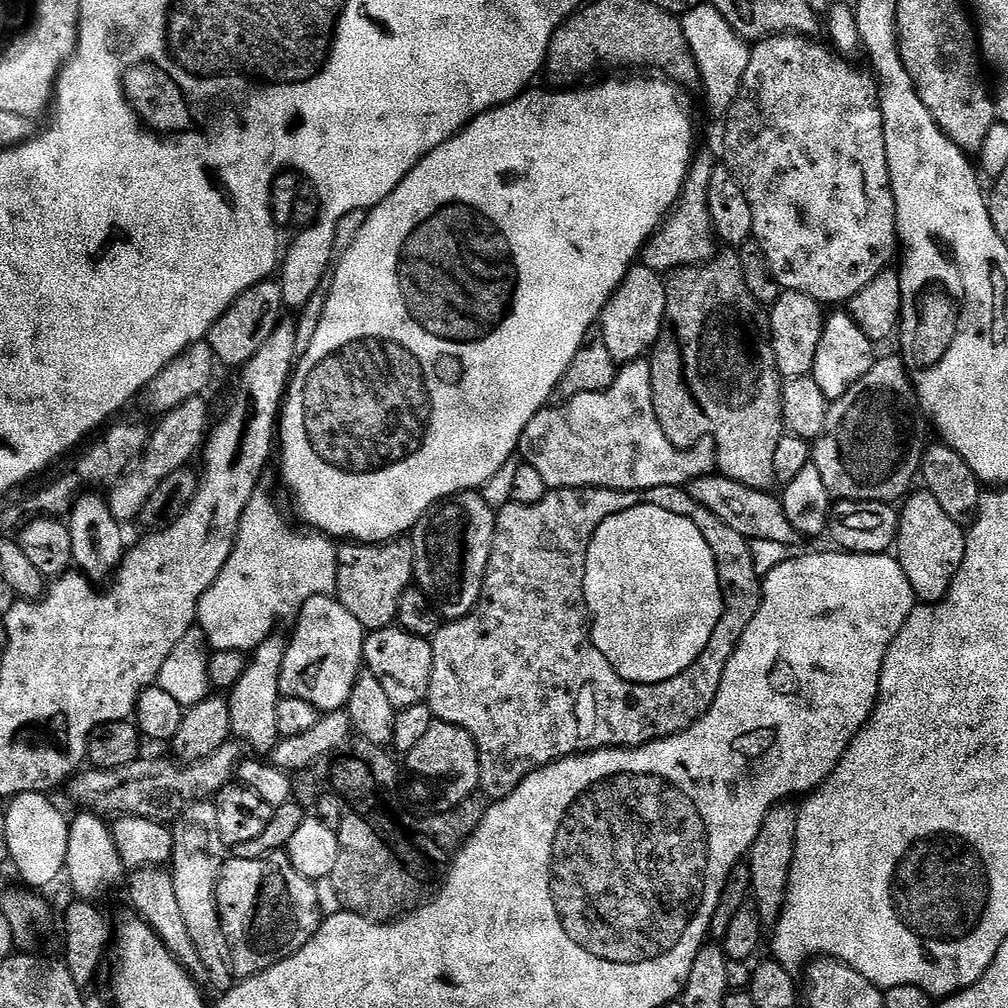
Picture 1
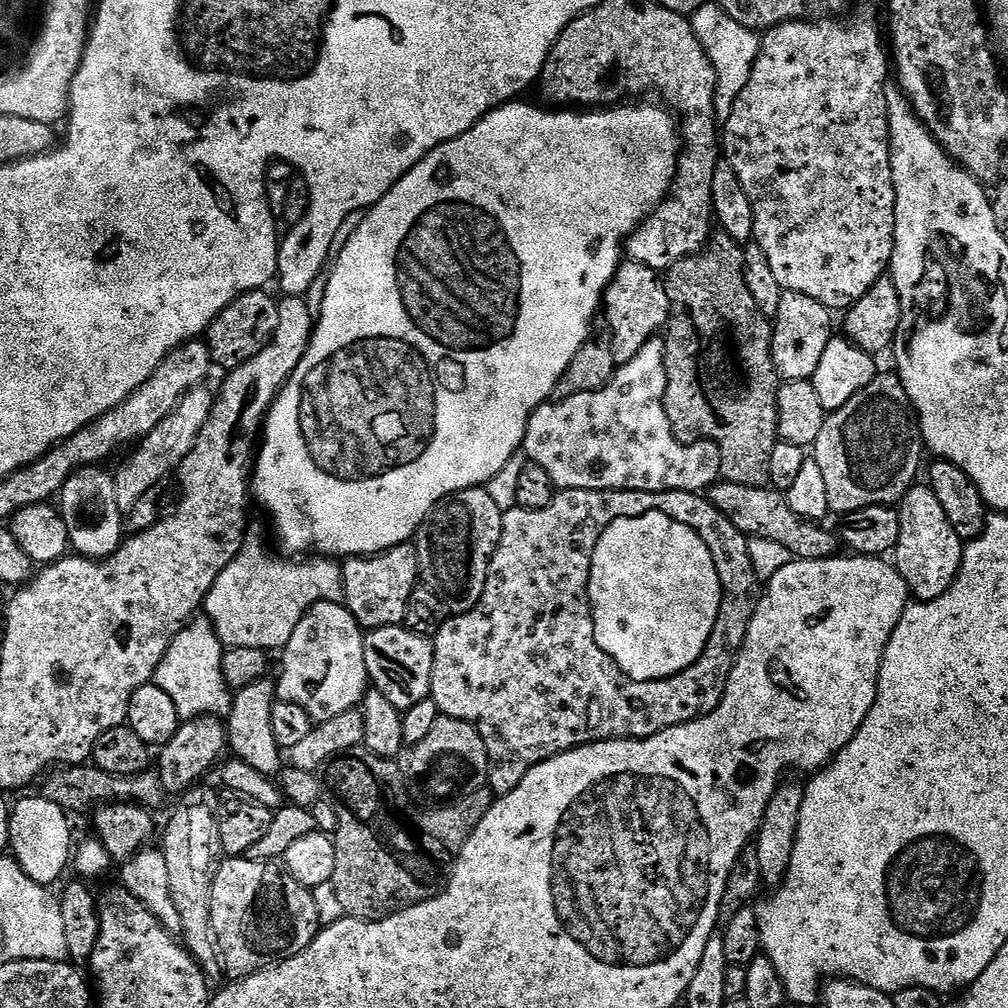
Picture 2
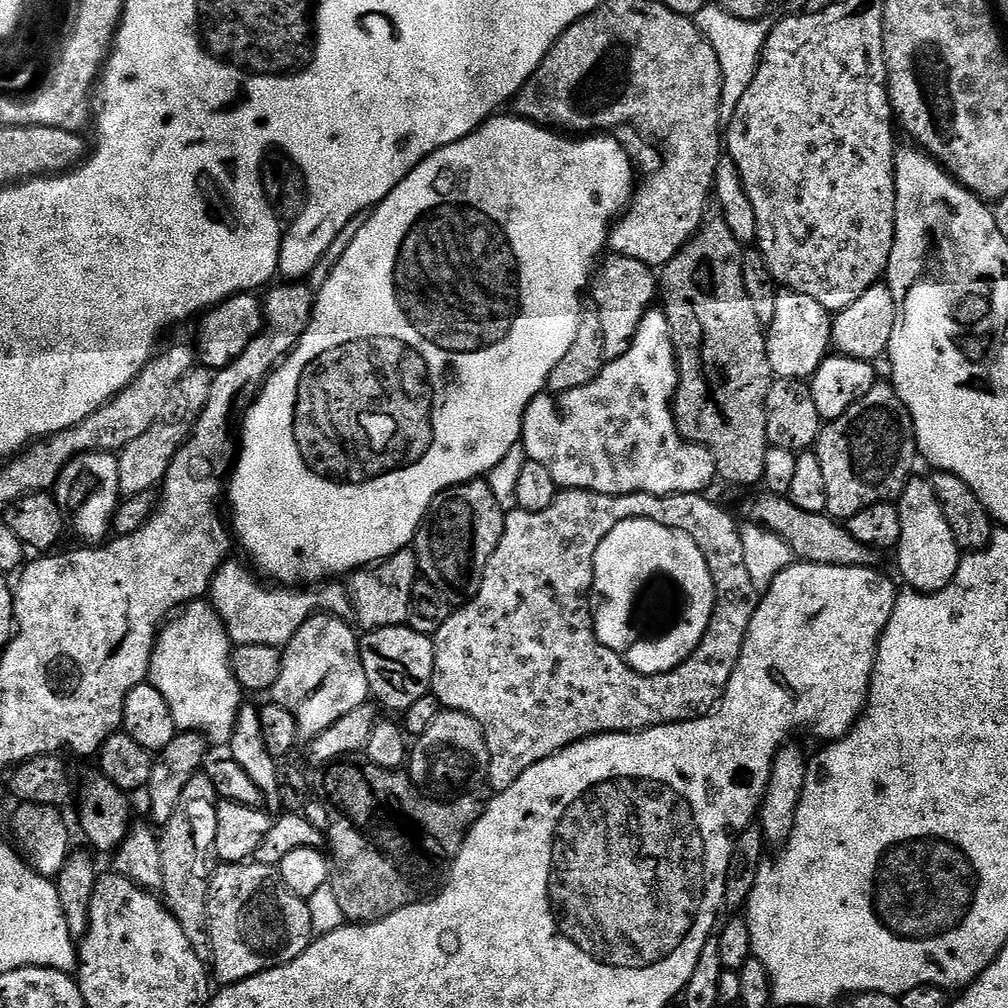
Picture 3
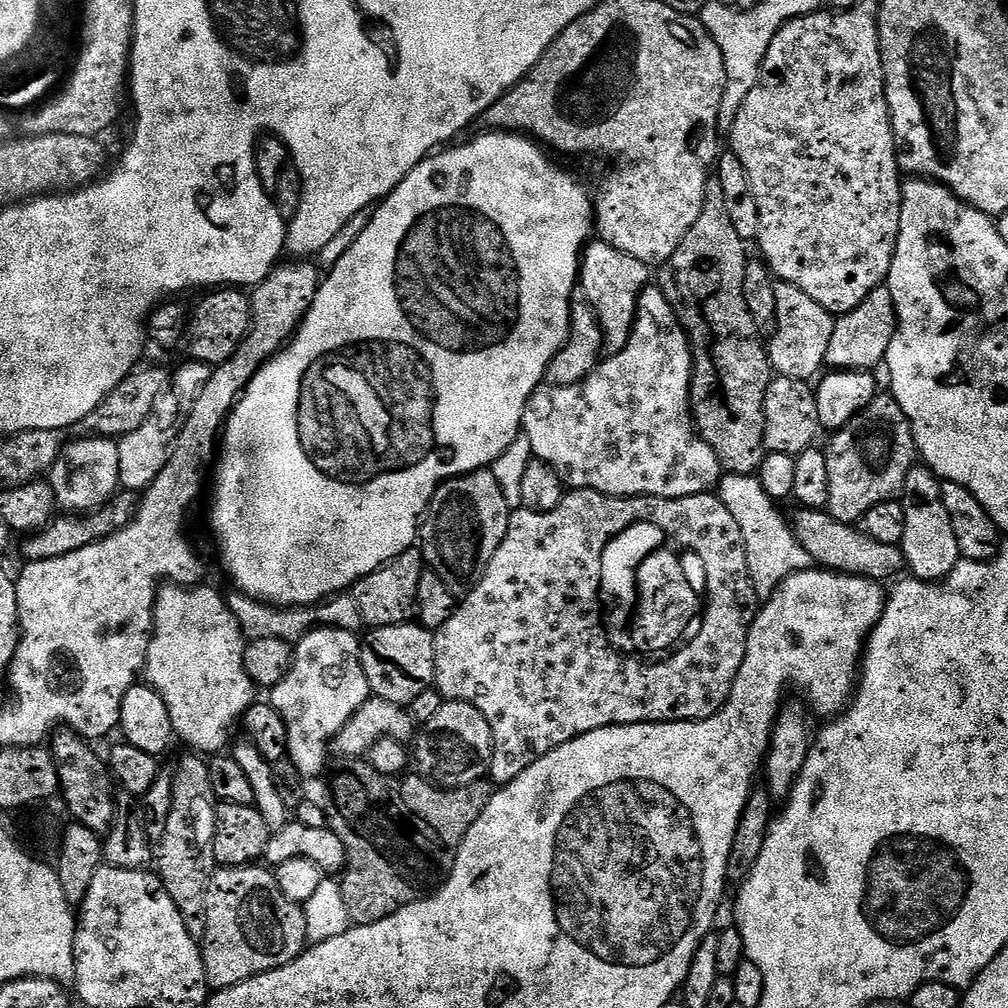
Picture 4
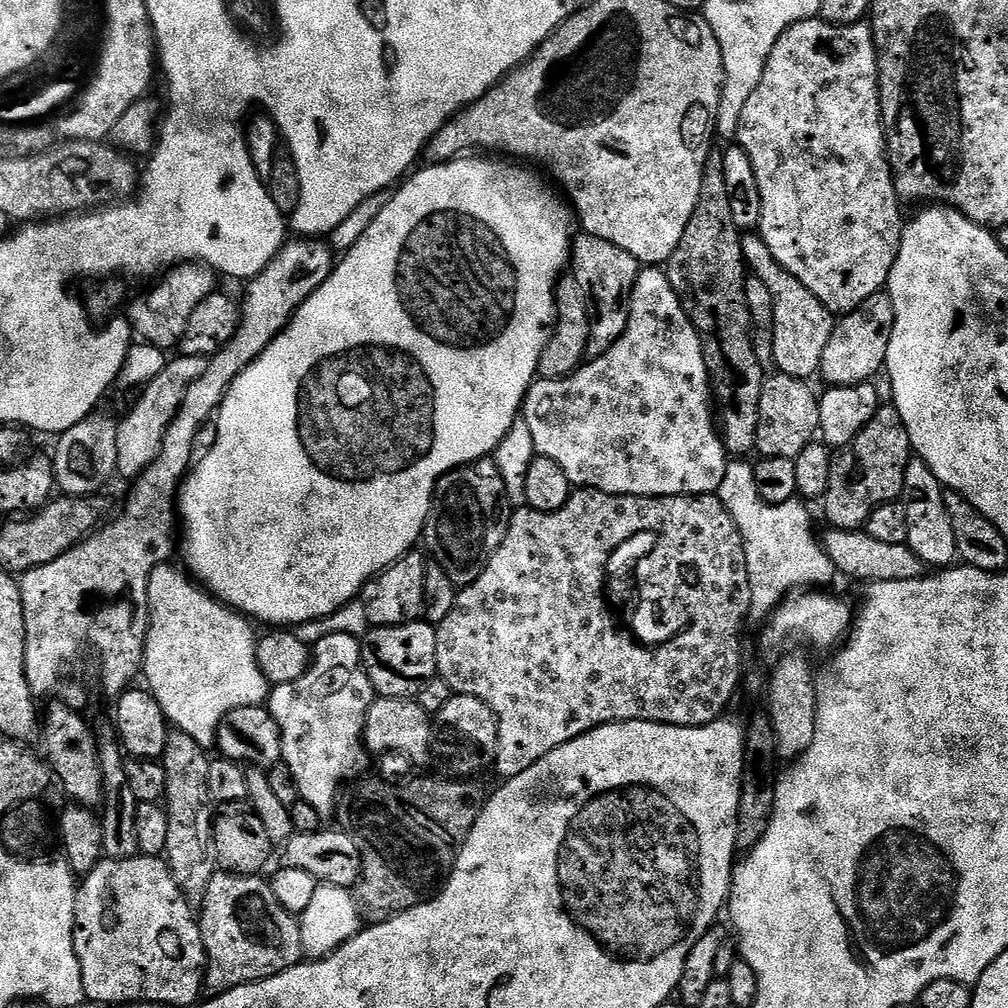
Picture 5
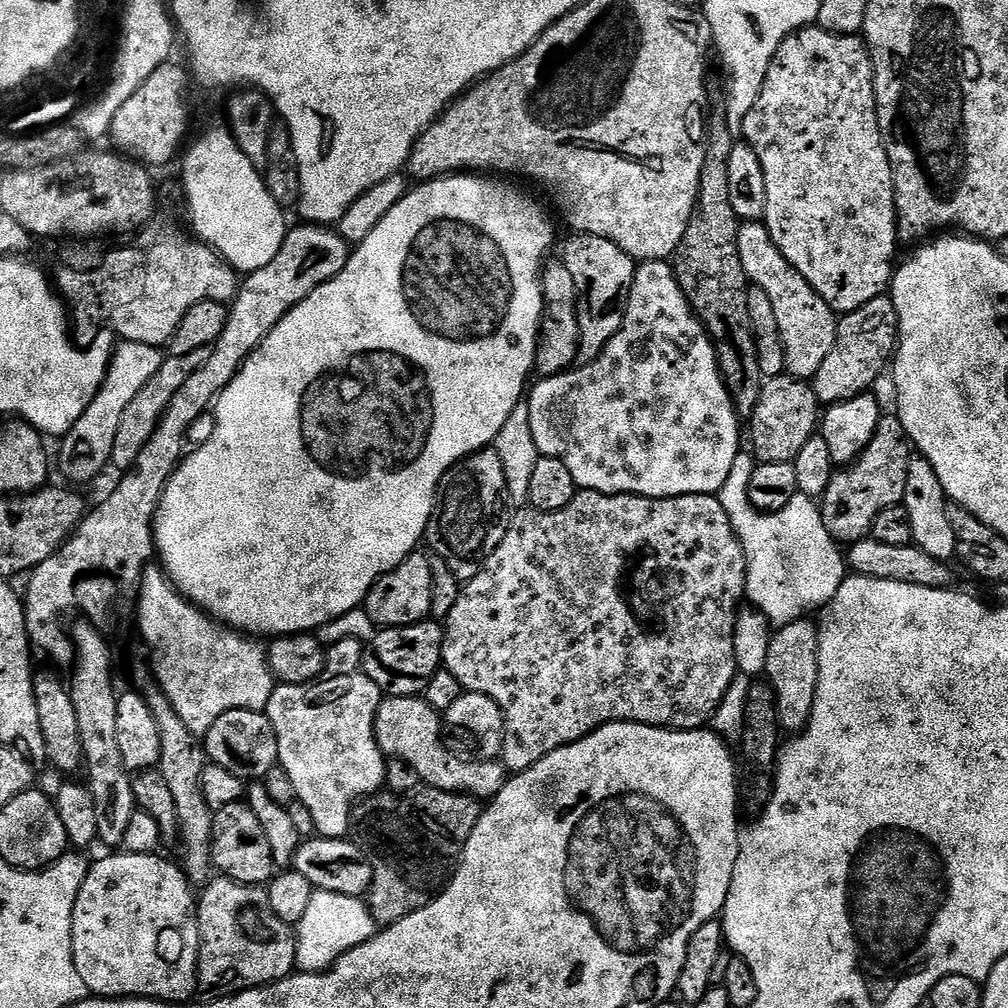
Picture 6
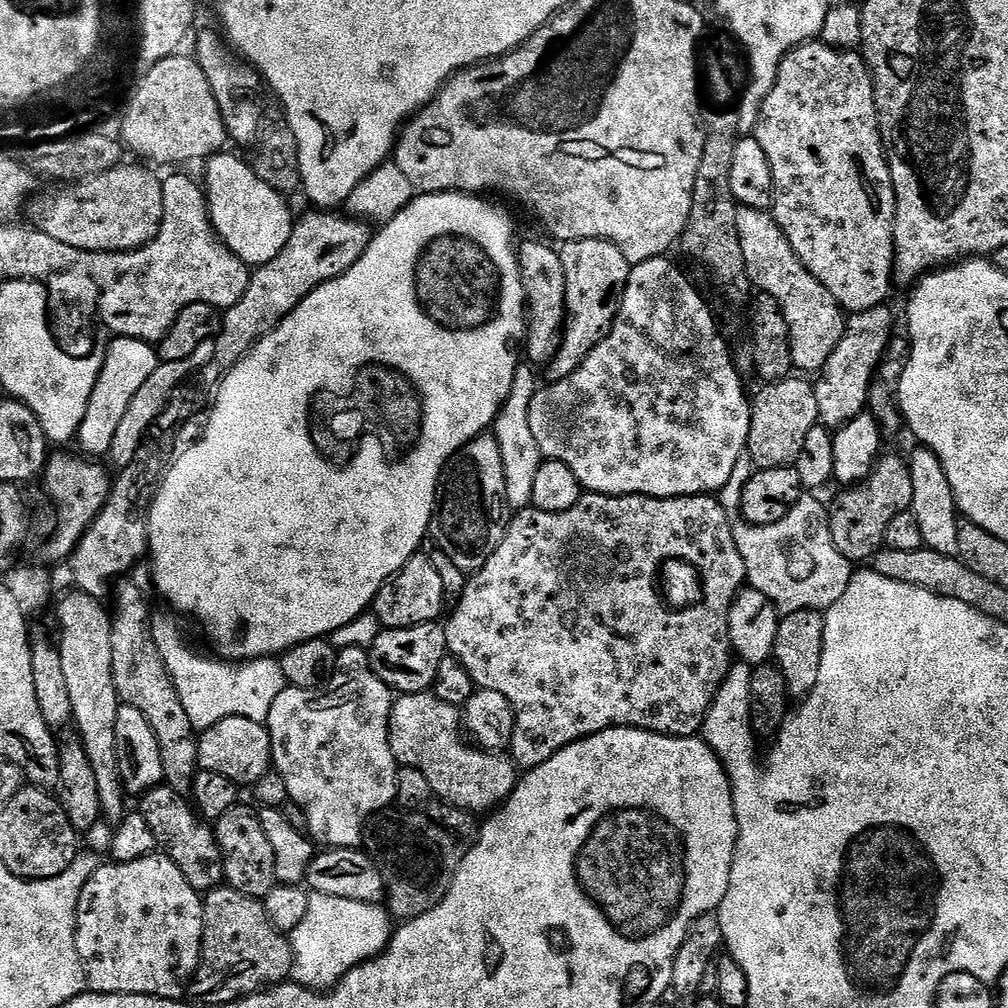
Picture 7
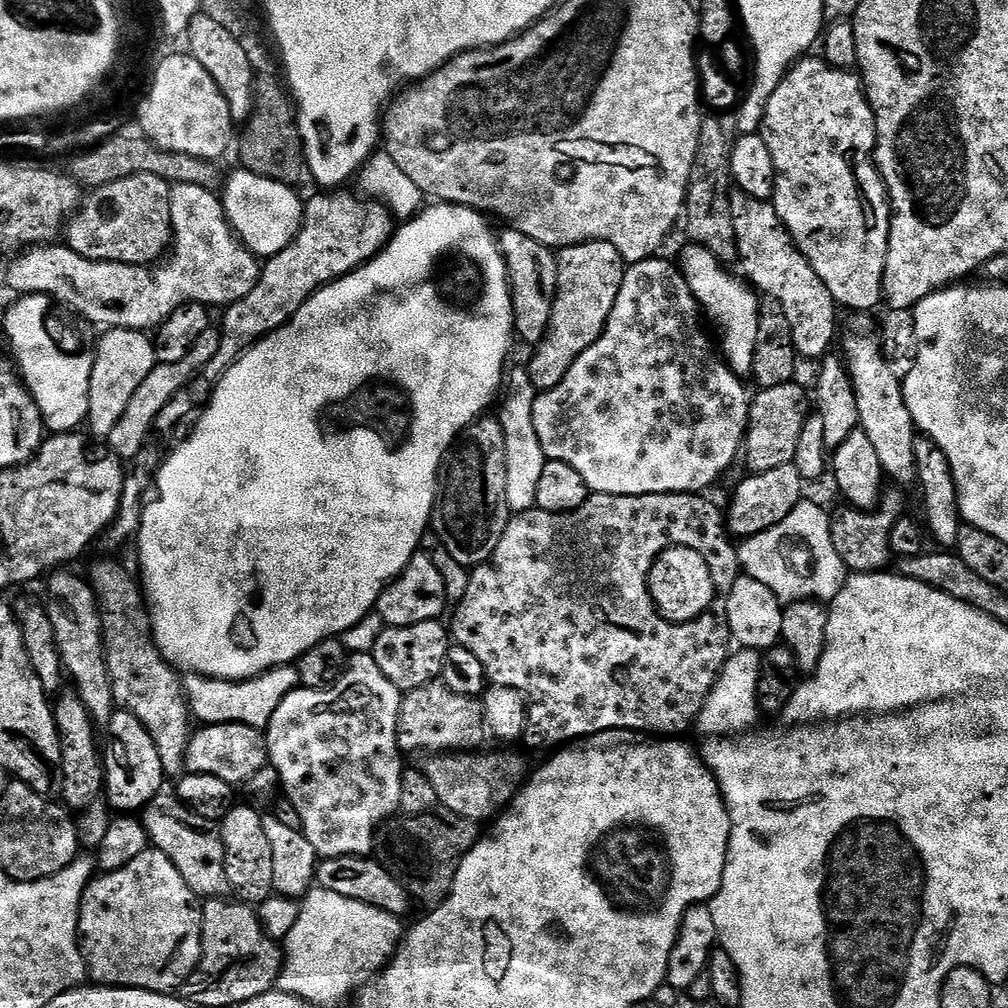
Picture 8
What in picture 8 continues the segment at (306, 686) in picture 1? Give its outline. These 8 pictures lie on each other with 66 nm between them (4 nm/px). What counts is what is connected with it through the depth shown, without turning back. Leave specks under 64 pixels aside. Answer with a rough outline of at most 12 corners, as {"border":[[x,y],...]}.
{"border":[[372,653],[286,694],[270,767],[317,857],[400,812],[400,689]]}

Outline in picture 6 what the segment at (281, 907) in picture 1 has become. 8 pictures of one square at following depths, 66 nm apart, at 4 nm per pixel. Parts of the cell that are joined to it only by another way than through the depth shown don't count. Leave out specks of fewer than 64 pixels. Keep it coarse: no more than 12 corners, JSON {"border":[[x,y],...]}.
{"border":[[267,887],[198,896],[205,997],[293,975],[296,934]]}

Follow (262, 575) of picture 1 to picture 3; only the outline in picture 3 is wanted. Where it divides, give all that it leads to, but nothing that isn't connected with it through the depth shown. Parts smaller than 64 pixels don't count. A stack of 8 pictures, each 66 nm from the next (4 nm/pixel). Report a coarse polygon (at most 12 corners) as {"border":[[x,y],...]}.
{"border":[[225,562],[210,603],[236,646],[283,649],[311,616],[352,616],[340,582],[268,586]]}

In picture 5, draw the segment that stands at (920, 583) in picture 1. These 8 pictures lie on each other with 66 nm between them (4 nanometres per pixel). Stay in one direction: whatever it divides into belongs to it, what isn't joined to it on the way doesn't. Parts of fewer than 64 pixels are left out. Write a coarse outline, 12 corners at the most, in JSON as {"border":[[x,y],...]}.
{"border":[[909,460],[908,548],[932,570],[957,563],[944,485]]}

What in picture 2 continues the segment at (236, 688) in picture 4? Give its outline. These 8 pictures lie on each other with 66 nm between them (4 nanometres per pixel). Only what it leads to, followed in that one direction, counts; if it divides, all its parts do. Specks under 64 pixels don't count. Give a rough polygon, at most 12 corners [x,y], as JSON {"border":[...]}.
{"border":[[206,618],[175,636],[154,682],[182,720],[227,717],[225,647]]}

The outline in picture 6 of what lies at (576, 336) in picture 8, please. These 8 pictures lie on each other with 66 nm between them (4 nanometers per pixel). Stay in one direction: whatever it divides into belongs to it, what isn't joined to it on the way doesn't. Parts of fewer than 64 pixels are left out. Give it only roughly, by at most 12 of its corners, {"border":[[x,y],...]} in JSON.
{"border":[[576,234],[562,262],[578,294],[577,365],[618,334],[638,264]]}

